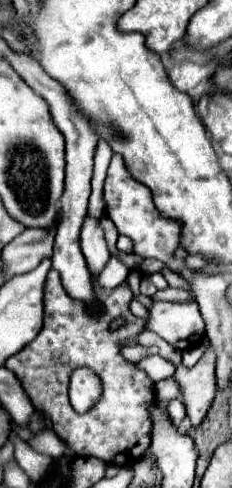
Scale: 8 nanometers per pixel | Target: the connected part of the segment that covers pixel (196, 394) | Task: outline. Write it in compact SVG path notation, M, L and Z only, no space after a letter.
M210 347L202 359L192 367L178 367L174 379L180 385L180 401L186 407L186 421L190 427L198 427L208 409L212 407L216 395L216 379L214 379L214 365L216 365L216 351Z

